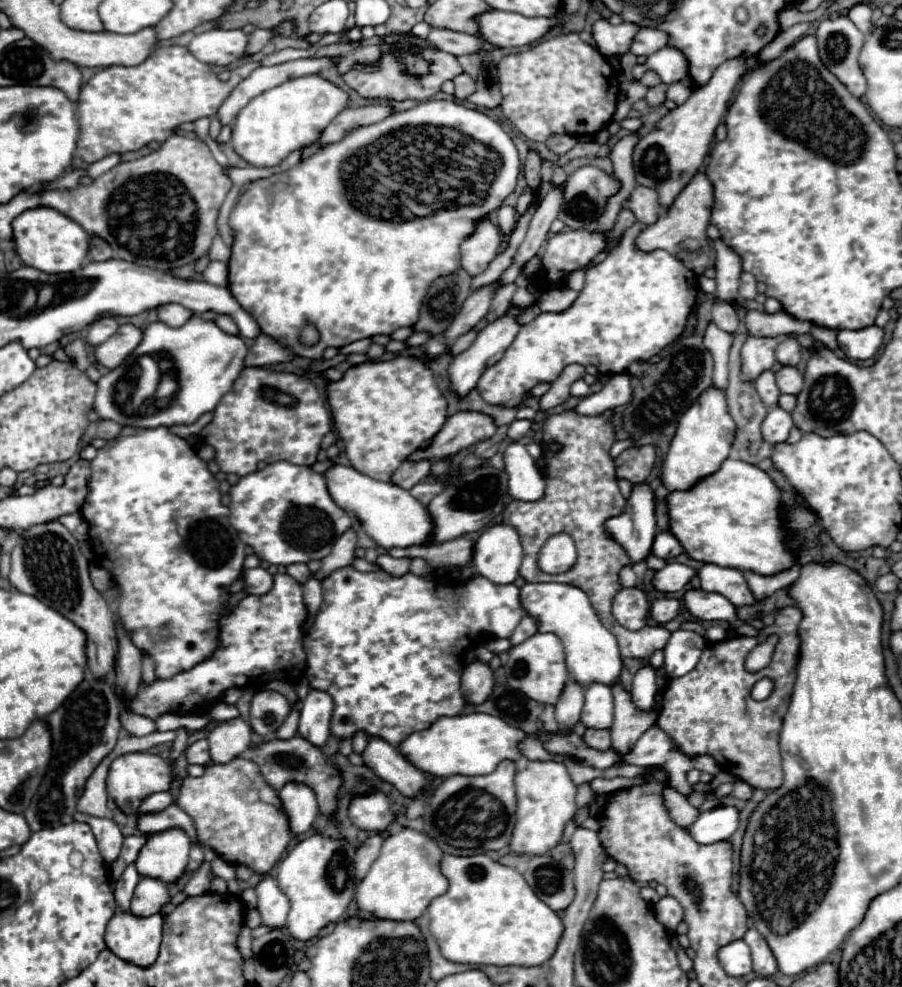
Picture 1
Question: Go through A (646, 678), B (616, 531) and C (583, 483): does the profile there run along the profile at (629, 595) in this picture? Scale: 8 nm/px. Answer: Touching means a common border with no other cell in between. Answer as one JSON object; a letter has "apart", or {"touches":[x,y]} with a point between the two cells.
{"A":"apart","B":"apart","C":{"touches":[618,621]}}

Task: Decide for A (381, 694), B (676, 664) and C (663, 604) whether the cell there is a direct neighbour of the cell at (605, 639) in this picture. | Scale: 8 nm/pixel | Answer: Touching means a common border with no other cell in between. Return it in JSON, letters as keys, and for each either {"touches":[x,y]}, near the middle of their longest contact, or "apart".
{"A":{"touches":[520,601]},"B":"apart","C":"apart"}

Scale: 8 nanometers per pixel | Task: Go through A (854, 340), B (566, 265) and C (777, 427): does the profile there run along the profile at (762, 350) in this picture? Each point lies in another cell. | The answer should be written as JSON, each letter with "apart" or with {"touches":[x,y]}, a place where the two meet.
{"A":"apart","B":"apart","C":"apart"}

